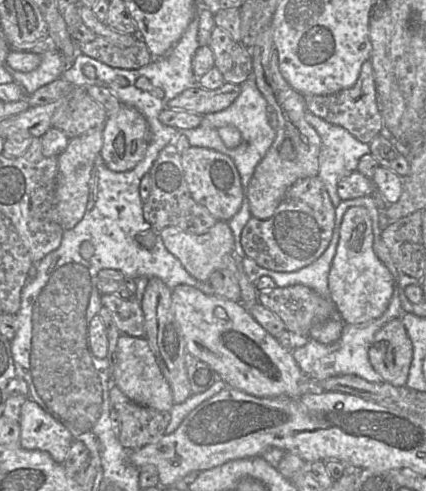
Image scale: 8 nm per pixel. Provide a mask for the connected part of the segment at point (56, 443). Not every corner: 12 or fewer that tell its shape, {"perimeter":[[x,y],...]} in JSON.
{"perimeter":[[31,400],[21,408],[19,447],[63,463],[73,437]]}

